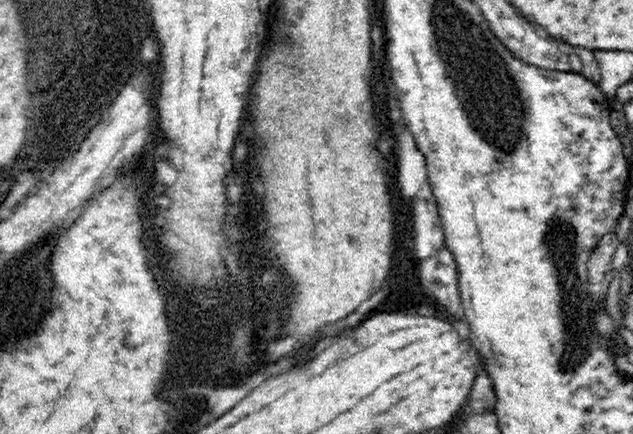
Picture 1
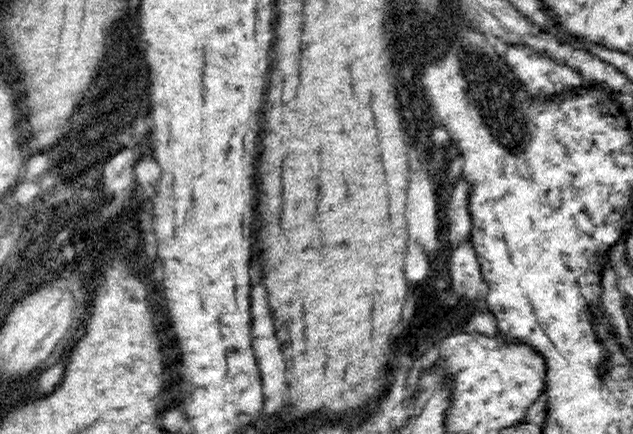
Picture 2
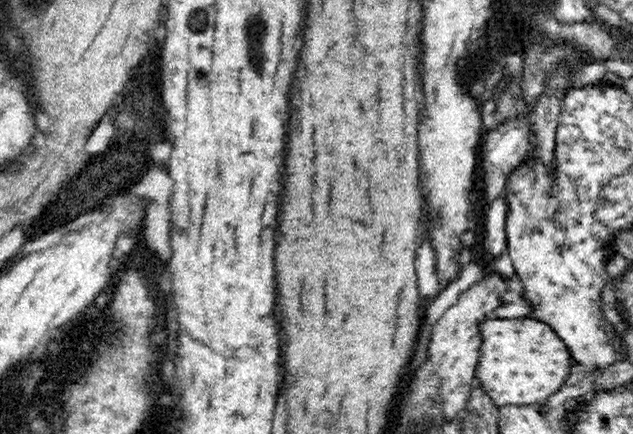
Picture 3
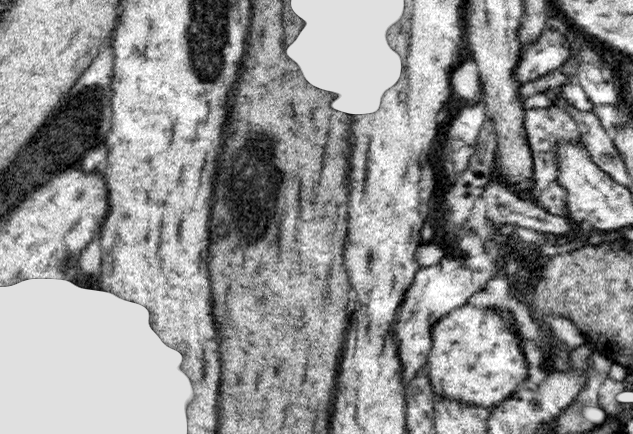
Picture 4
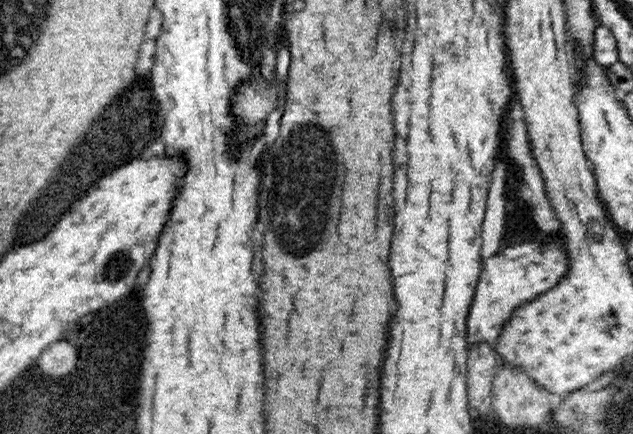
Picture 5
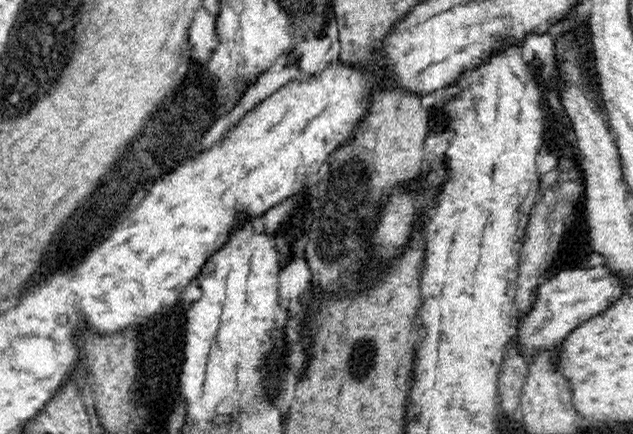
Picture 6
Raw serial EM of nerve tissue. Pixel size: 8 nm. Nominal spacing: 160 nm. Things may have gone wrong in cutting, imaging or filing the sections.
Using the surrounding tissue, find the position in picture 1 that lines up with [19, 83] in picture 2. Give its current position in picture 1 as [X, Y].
[15, 57]

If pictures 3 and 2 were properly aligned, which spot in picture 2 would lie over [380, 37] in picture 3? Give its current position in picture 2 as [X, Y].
[354, 55]

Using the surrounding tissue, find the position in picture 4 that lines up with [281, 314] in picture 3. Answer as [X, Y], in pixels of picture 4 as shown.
[213, 315]

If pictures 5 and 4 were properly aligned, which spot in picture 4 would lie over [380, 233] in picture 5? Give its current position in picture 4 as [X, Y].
[336, 234]

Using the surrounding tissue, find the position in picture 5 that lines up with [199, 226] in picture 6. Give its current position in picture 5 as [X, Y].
[167, 203]

